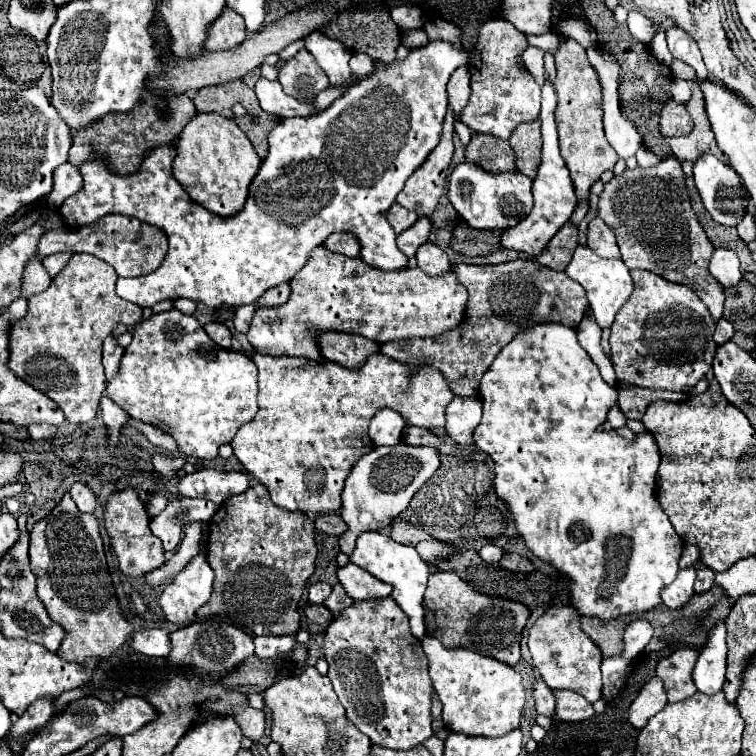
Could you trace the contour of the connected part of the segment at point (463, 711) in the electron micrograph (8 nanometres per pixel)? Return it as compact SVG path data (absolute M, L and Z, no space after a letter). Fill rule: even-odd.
M429 635L421 641L421 645L429 659L429 675L443 703L443 723L449 727L449 731L463 735L501 737L521 727L525 689L521 675L511 665L469 649L447 649L439 643L439 639Z

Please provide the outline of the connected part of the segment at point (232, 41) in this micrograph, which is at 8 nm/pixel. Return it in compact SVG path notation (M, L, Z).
M225 9L221 13L221 17L211 25L209 39L205 41L205 49L209 49L209 51L233 49L245 37L247 37L247 33L245 33L245 23L243 23L241 15L237 15L231 9Z

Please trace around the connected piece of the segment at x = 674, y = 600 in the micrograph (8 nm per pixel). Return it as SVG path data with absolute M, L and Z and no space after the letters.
M697 561L693 567L689 567L689 569L685 569L683 573L679 573L677 579L675 579L671 585L663 587L663 591L661 591L661 601L663 601L663 605L667 605L667 607L671 607L671 609L683 607L683 603L695 593L695 591L693 591L693 581L695 581L695 569L697 569L699 565L701 565L701 561Z

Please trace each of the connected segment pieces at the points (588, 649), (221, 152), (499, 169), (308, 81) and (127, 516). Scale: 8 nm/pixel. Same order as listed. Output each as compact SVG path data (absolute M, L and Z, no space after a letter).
M563 605L547 609L531 627L529 631L529 651L533 657L533 667L541 675L541 679L551 689L571 689L583 695L589 703L601 699L601 649L585 637L579 627L577 609Z
M197 113L179 135L173 175L197 203L227 217L243 207L247 187L257 173L259 163L261 159L257 157L251 141L233 119L217 113Z
M473 135L471 143L465 147L465 157L469 163L495 175L515 171L515 153L509 141L493 139L493 135Z
M301 49L279 69L279 83L287 95L301 103L311 103L321 91L329 87L329 77L319 69L313 55Z
M127 487L123 491L115 491L107 505L105 505L105 527L111 535L113 549L119 559L121 571L131 577L141 577L147 571L153 571L165 563L165 551L161 547L161 541L149 531L149 515L145 511L143 501L139 501L135 489Z

